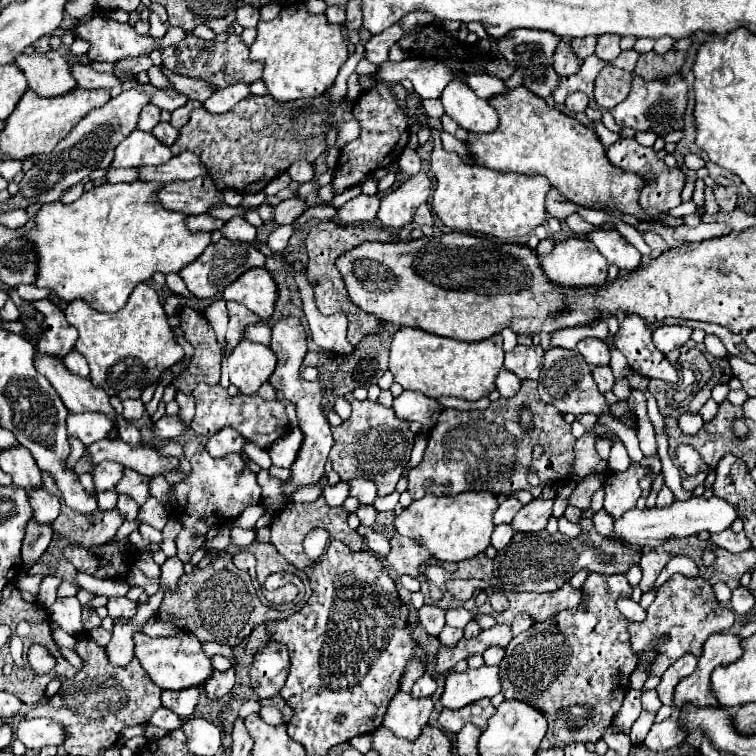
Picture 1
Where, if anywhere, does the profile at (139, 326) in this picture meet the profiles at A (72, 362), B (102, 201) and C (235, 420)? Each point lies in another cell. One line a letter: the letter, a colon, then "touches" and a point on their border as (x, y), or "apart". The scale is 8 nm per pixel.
A: touches (85, 359)
B: touches (106, 311)
C: apart

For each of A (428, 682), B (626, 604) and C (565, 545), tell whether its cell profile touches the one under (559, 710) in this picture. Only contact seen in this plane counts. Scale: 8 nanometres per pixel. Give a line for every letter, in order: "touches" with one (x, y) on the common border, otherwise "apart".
A: apart
B: touches (619, 608)
C: touches (608, 574)

